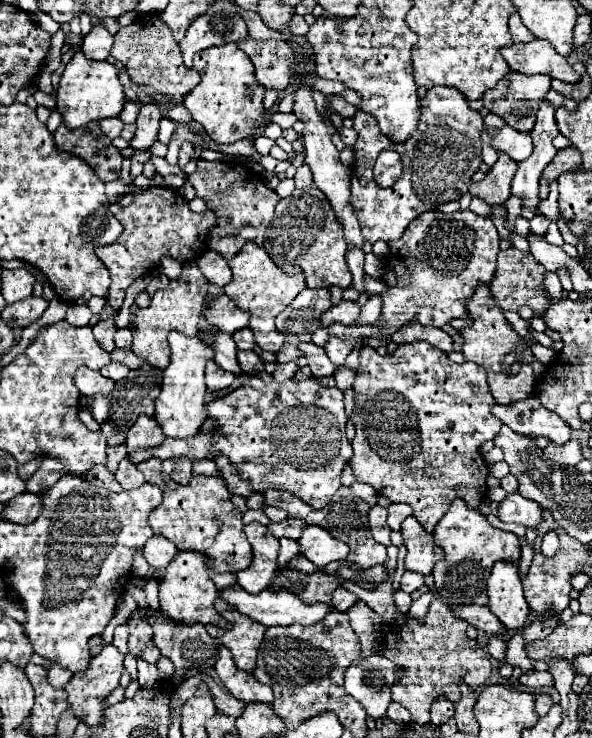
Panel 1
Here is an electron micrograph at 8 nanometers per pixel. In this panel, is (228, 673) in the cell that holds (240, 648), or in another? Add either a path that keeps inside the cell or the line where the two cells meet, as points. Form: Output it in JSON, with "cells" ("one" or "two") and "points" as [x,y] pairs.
{"cells":"two","points":[[221,645],[229,649],[231,655],[233,656],[233,659],[235,660],[235,665],[239,669],[252,673]]}

